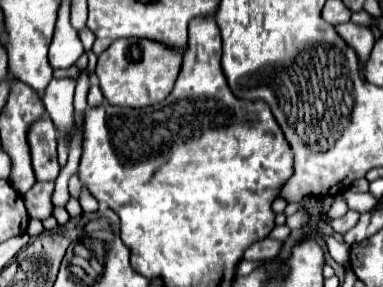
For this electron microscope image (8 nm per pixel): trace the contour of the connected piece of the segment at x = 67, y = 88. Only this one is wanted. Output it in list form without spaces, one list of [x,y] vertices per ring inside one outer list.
[[[53,78],[43,94],[45,110],[51,116],[58,132],[57,152],[61,168],[67,162],[67,132],[73,126],[73,92],[75,92],[75,80]]]

